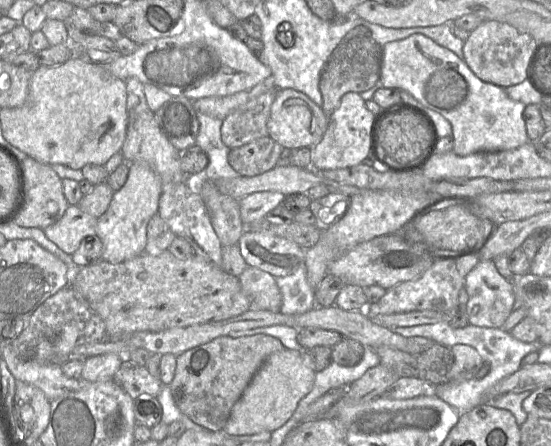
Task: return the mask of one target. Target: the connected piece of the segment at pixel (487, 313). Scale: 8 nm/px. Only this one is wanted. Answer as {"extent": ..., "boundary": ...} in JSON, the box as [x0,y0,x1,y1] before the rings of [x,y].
{"extent":[464,260,515,328],"boundary":[[[480,260],[466,275],[464,292],[469,325],[502,328],[514,305],[515,294],[512,282],[499,274],[493,260]]]}

